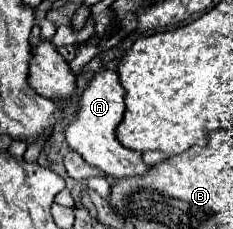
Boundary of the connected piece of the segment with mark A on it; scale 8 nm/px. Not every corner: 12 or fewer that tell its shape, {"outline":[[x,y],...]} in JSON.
{"outline":[[110,69],[94,71],[64,129],[86,163],[120,179],[142,175],[138,151],[114,129],[124,87]]}

